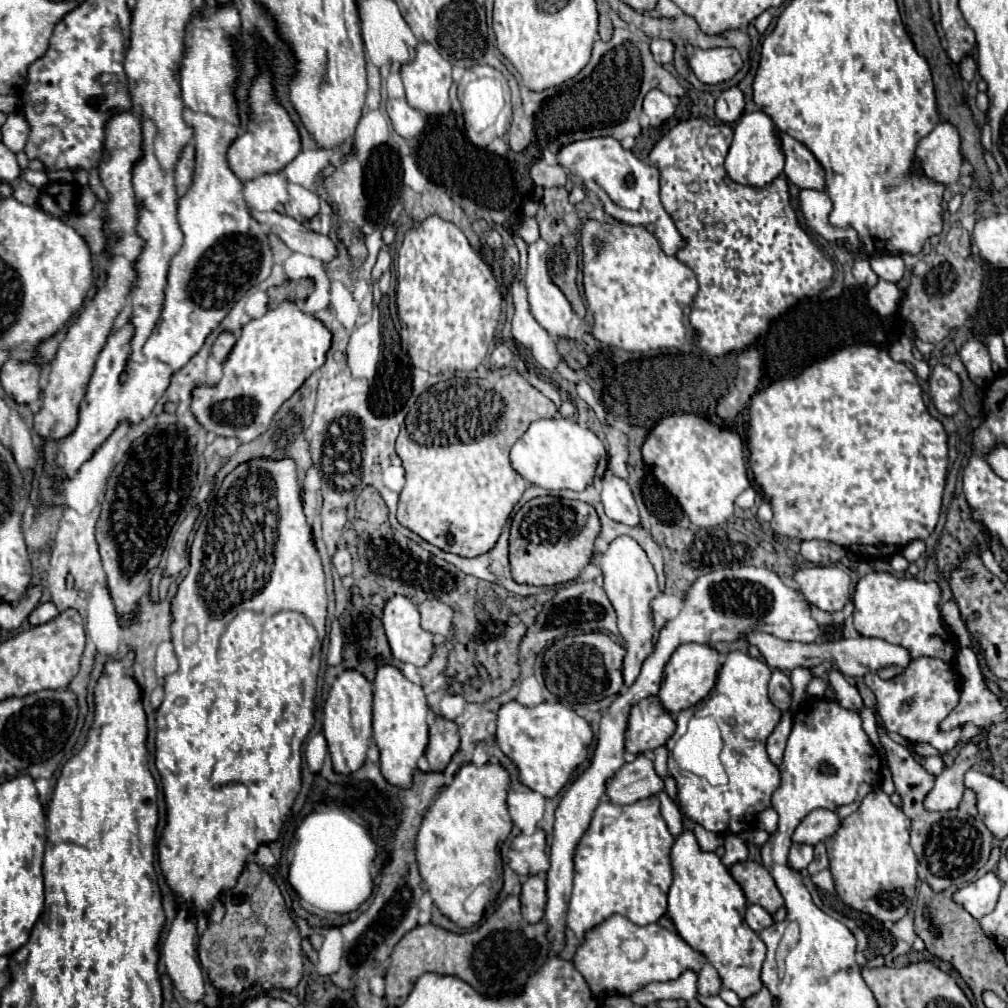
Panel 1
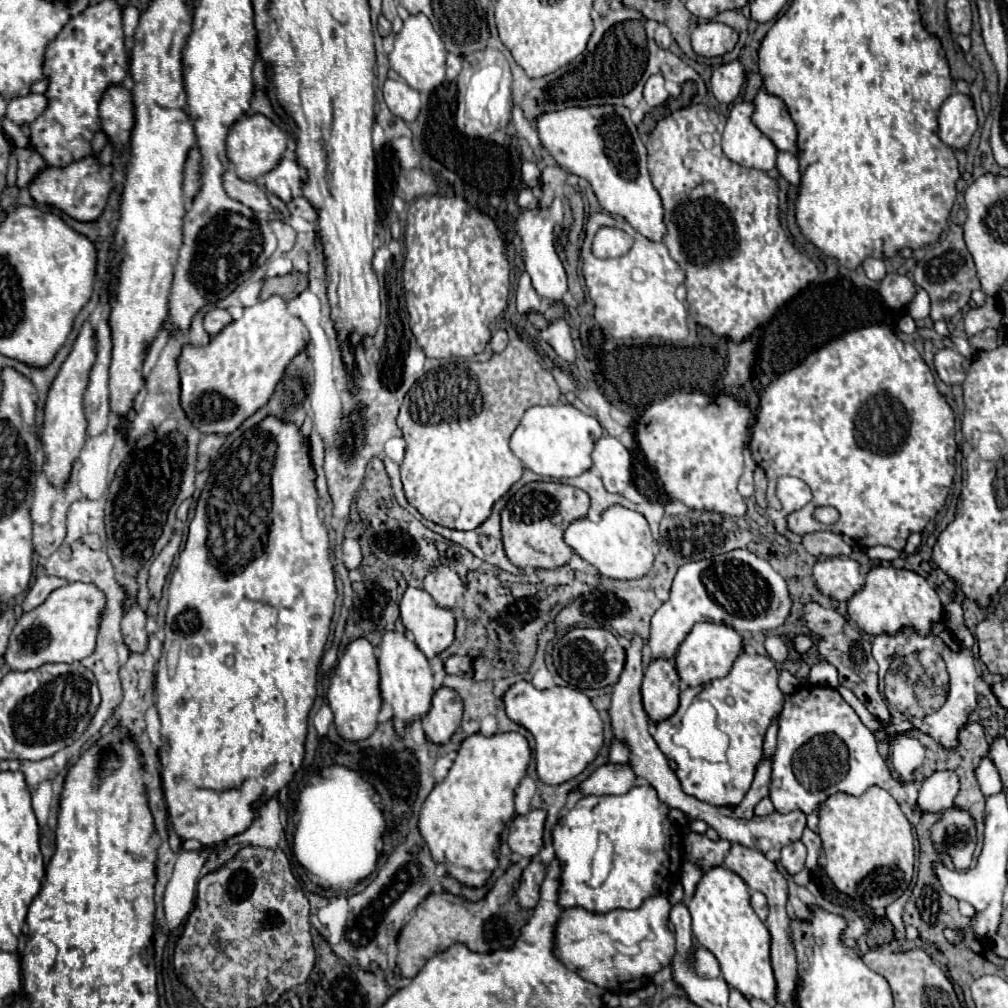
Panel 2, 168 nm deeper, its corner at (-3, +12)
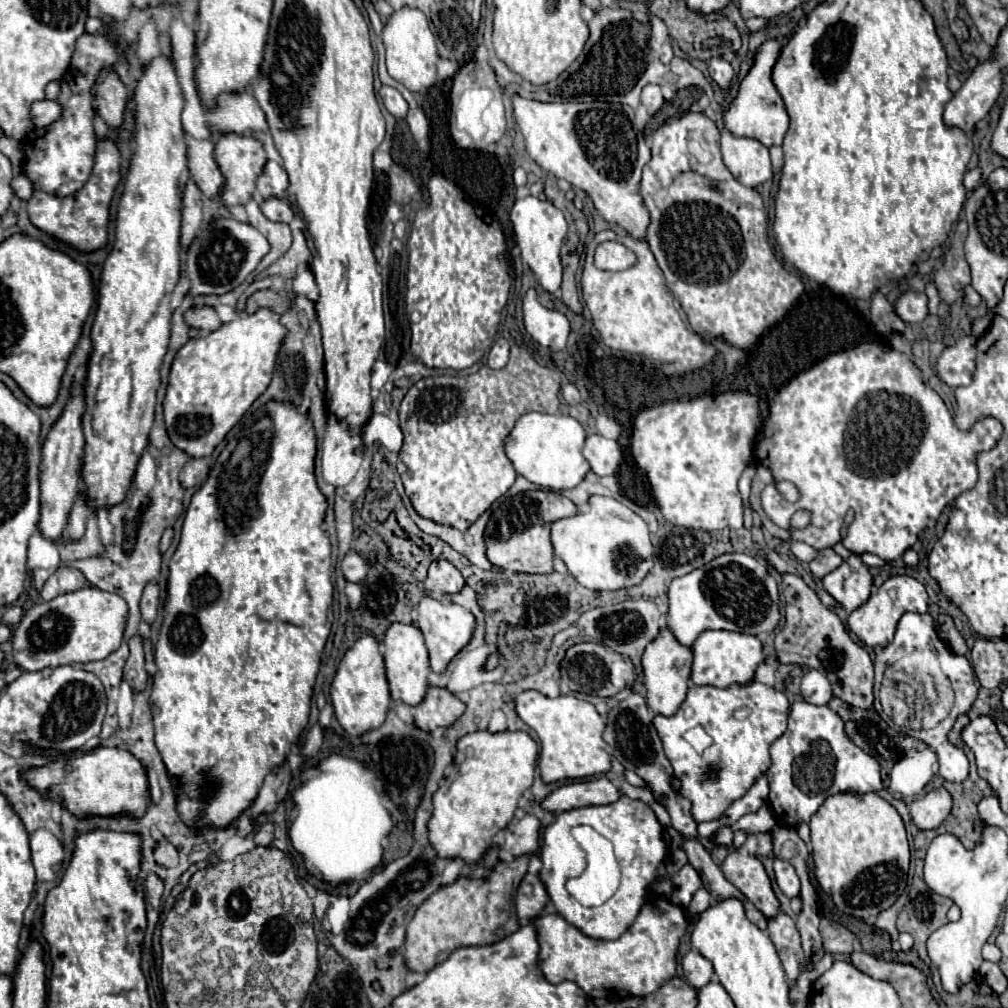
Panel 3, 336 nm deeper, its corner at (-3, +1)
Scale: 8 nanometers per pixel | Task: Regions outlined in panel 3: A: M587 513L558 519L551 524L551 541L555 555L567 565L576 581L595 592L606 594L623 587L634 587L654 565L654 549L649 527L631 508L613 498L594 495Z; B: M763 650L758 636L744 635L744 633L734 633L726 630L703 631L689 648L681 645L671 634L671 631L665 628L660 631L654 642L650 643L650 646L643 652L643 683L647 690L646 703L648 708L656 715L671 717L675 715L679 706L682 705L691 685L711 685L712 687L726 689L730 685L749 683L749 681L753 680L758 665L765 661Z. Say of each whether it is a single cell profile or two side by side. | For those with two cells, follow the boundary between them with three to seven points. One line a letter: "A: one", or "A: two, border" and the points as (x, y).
A: one
B: two, border (690, 648), (692, 659), (689, 681), (691, 684)

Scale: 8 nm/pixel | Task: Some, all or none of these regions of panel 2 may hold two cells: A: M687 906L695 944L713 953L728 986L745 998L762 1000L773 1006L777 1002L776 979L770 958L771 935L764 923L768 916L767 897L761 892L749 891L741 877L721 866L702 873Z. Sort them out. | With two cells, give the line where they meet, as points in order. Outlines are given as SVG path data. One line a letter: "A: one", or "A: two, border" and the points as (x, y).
A: two, border (750, 891), (750, 907), (763, 921)

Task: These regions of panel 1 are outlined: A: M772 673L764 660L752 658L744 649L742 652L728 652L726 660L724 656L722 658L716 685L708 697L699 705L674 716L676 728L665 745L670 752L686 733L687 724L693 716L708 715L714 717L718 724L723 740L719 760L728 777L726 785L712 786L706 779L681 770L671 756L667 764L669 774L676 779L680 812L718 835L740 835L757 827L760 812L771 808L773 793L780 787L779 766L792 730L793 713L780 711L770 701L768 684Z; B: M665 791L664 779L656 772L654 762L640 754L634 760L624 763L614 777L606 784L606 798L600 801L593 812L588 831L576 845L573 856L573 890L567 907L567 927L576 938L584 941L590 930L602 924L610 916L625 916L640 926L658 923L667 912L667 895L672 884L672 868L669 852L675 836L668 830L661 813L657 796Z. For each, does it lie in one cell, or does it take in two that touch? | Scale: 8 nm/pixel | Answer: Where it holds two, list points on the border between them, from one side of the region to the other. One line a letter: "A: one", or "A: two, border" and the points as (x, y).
A: two, border (783, 712), (768, 736), (765, 746), (767, 756), (778, 766)
B: two, border (656, 796), (650, 795), (632, 803), (614, 803), (606, 798)

